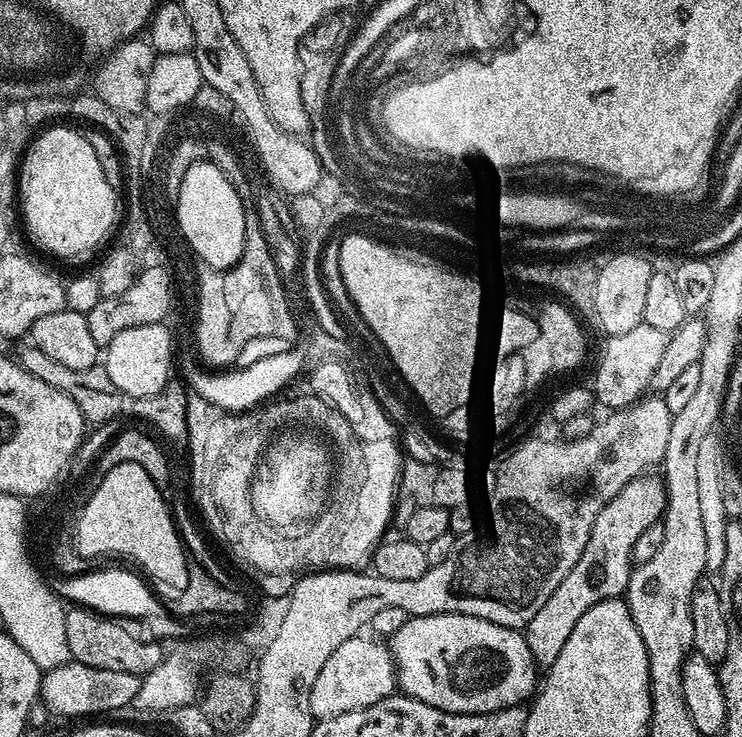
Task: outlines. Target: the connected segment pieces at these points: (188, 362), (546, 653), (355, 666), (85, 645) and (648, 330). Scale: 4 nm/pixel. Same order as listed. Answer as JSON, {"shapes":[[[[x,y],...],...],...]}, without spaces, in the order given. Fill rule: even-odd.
{"shapes":[[[[179,333],[172,339],[172,359],[179,379],[191,393],[205,398],[220,409],[245,412],[281,393],[285,389],[283,387],[301,370],[303,364],[306,364],[306,352],[303,347],[296,346],[290,351],[283,351],[282,354],[259,359],[248,367],[209,370],[200,363],[195,337],[191,333]]],[[[645,474],[636,477],[594,518],[590,538],[578,558],[578,562],[566,574],[566,578],[546,598],[542,610],[530,618],[530,622],[524,625],[522,631],[526,638],[526,646],[530,646],[536,663],[541,669],[548,669],[562,654],[562,646],[566,646],[566,638],[577,625],[582,614],[590,610],[592,606],[603,600],[615,600],[623,597],[628,590],[628,580],[632,576],[632,547],[638,542],[638,537],[644,533],[646,526],[654,526],[663,517],[664,508],[668,504],[668,492],[664,489],[663,479],[659,475]]],[[[364,634],[351,636],[326,658],[326,666],[322,666],[314,690],[310,690],[310,710],[316,720],[374,706],[374,702],[382,702],[397,691],[396,666],[391,651],[385,645],[383,648],[379,639],[367,640],[366,637]]],[[[72,606],[65,611],[64,617],[66,643],[70,646],[72,660],[77,664],[94,666],[98,670],[123,670],[125,674],[138,674],[143,678],[165,658],[166,648],[160,645],[163,643],[159,639],[143,640],[127,628],[127,623],[92,608]]],[[[643,322],[634,326],[634,330],[626,330],[626,334],[607,337],[603,341],[605,344],[600,348],[600,361],[596,364],[596,377],[593,378],[592,385],[590,385],[595,403],[599,406],[601,404],[604,410],[619,410],[629,408],[630,405],[641,399],[649,391],[654,378],[654,370],[658,370],[658,361],[662,359],[662,353],[666,350],[668,337],[669,333]]]]}

